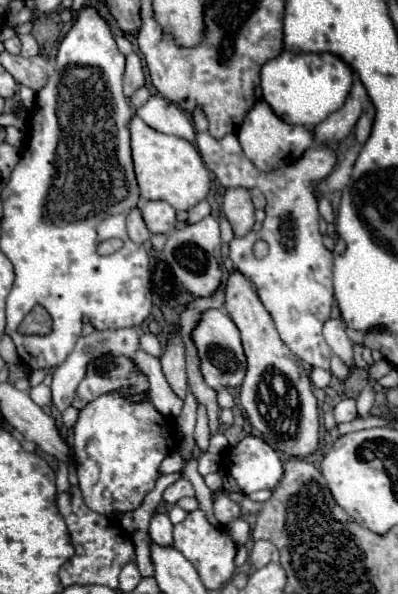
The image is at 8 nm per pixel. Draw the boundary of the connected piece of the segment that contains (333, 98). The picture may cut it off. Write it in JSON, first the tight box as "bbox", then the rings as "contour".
{"bbox":[260,51,352,129],"contour":[[[282,51],[260,69],[260,87],[264,91],[264,101],[280,119],[312,129],[344,105],[352,87],[352,71],[332,53]]]}

